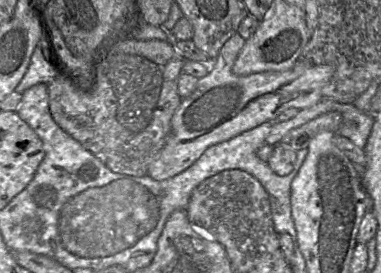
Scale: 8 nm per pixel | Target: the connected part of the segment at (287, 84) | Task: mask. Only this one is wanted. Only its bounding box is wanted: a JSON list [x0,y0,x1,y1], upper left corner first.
[148,33,335,180]

